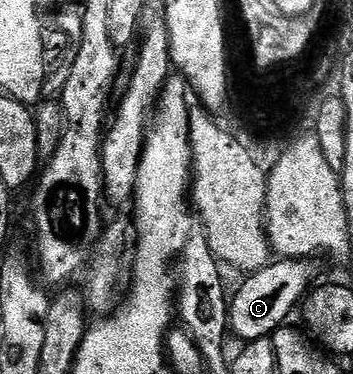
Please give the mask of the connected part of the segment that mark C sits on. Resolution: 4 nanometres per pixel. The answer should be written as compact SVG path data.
M274 259L274 260L271 260L269 265L264 266L263 269L257 269L255 273L249 274L249 276L245 278L246 282L244 282L243 285L240 286L239 289L235 291L235 293L233 290L232 296L229 298L229 301L228 301L229 332L233 334L233 336L235 333L235 335L238 336L240 339L239 342L249 343L252 341L267 340L267 338L269 338L271 334L273 334L278 328L285 326L287 322L291 320L289 319L290 312L292 312L293 309L295 312L295 310L299 308L300 302L303 300L303 298L305 298L306 294L309 293L312 288L312 282L310 282L310 280L312 280L314 277L314 269L310 265L313 265L313 264L311 264L311 262L306 259Z

